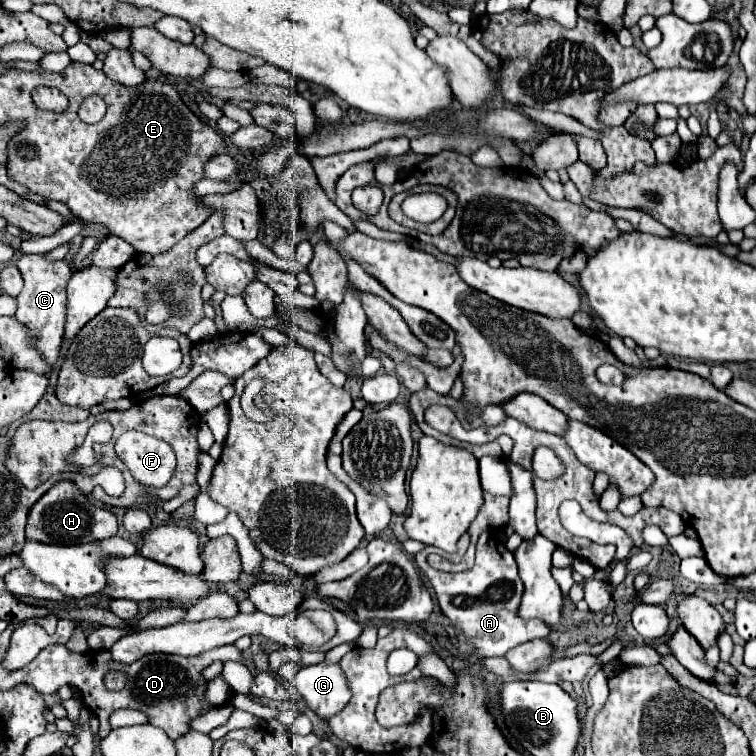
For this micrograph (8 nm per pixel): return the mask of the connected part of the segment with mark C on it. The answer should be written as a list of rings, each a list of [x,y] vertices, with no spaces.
[[[23,255],[21,259],[15,261],[17,269],[23,275],[23,291],[17,297],[19,309],[15,313],[15,319],[23,323],[31,335],[33,335],[33,345],[45,359],[49,371],[55,369],[59,361],[59,351],[61,351],[61,341],[63,341],[63,327],[65,327],[65,287],[67,281],[71,279],[73,271],[67,261],[45,261],[43,255]]]

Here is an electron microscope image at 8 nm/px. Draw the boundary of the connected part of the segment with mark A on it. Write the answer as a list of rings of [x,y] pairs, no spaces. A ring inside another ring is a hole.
[[[491,533],[479,537],[479,549],[473,569],[461,573],[437,571],[427,563],[427,555],[433,547],[425,547],[415,555],[417,567],[427,575],[435,589],[435,597],[445,617],[475,645],[477,653],[483,657],[503,657],[509,649],[527,643],[537,637],[547,637],[547,625],[541,621],[521,621],[519,603],[523,595],[523,581],[517,573],[515,557],[505,549],[505,545]]]

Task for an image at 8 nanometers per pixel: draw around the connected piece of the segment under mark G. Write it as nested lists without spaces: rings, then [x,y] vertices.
[[[339,663],[299,669],[295,675],[295,689],[319,717],[337,715],[345,703],[349,703],[349,687]]]

